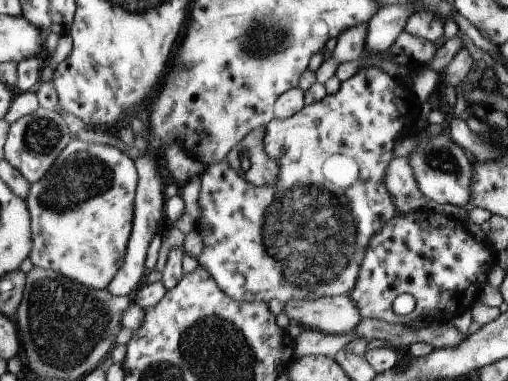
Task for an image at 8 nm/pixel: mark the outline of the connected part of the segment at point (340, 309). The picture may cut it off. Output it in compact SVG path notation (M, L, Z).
M350 294L324 296L308 301L294 299L283 306L291 323L299 324L303 329L321 331L330 335L350 333L362 319Z

